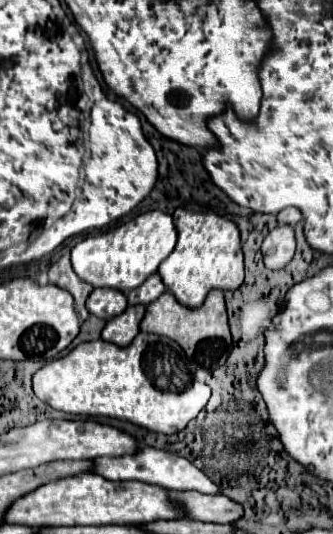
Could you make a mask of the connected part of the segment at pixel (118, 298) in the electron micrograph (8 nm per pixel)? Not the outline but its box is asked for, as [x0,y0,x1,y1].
[86,288,126,320]

